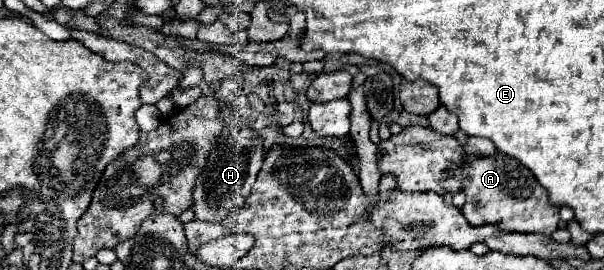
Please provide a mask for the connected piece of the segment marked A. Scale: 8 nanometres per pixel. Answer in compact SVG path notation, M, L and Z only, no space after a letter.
M496 153L494 157L466 155L466 159L468 165L464 167L464 173L468 173L468 185L464 191L466 203L462 213L468 223L490 223L498 229L512 229L516 233L542 233L544 237L550 237L558 229L558 207L548 203L548 193L524 165L502 153Z

